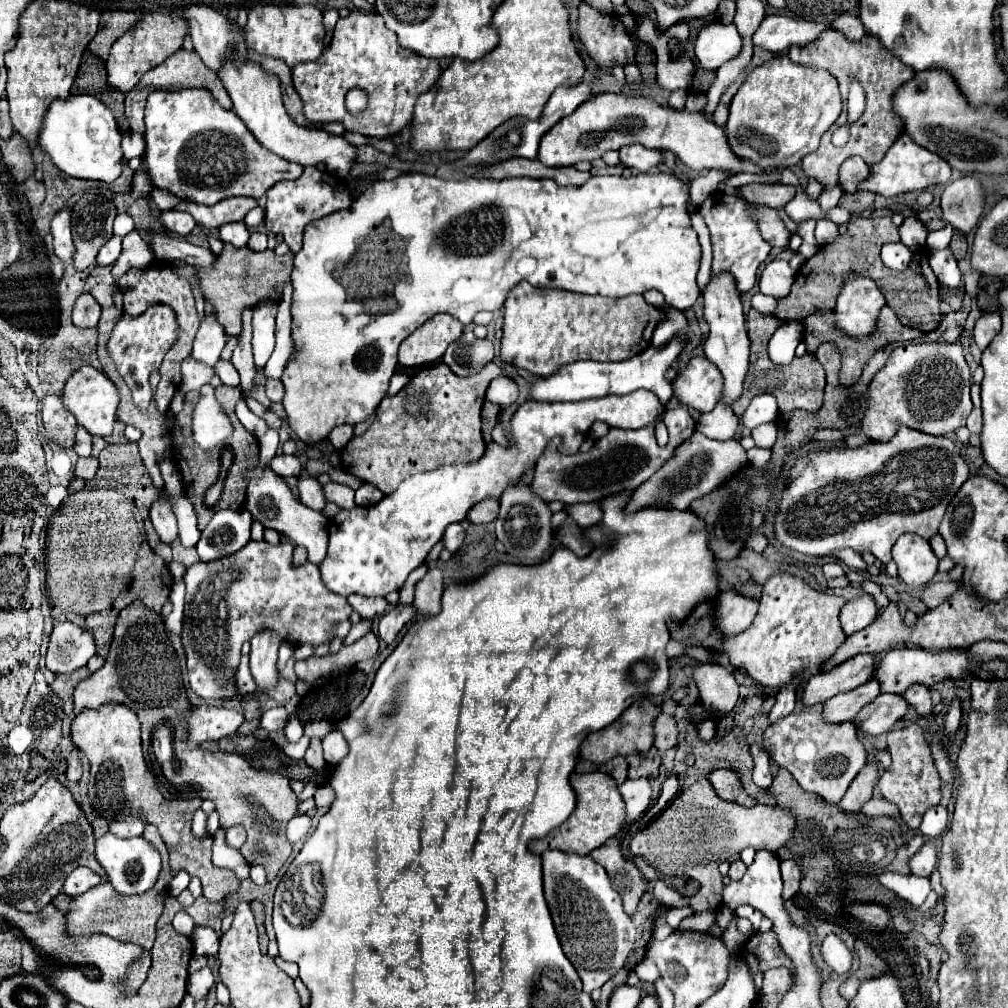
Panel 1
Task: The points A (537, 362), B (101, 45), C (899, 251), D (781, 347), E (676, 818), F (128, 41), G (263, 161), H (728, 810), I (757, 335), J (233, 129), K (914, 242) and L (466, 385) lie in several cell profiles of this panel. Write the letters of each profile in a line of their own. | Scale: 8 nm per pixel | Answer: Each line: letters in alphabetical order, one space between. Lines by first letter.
A
B
C
D
E H
F
G J
I
K
L

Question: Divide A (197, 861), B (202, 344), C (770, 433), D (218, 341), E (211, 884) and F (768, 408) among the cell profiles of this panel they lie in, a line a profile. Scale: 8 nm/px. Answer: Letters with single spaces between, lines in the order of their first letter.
A E
B D
C
F

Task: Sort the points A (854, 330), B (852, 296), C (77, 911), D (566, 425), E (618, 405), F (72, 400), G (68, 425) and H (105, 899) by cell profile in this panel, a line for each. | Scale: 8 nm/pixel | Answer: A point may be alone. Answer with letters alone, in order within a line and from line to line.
A B
C H
D E
F
G

